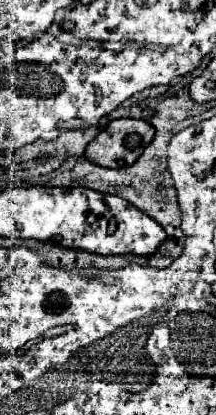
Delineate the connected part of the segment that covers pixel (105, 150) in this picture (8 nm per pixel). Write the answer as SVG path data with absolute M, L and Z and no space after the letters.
M140 119L110 121L86 147L86 159L100 167L120 169L132 165L154 139L154 127Z

